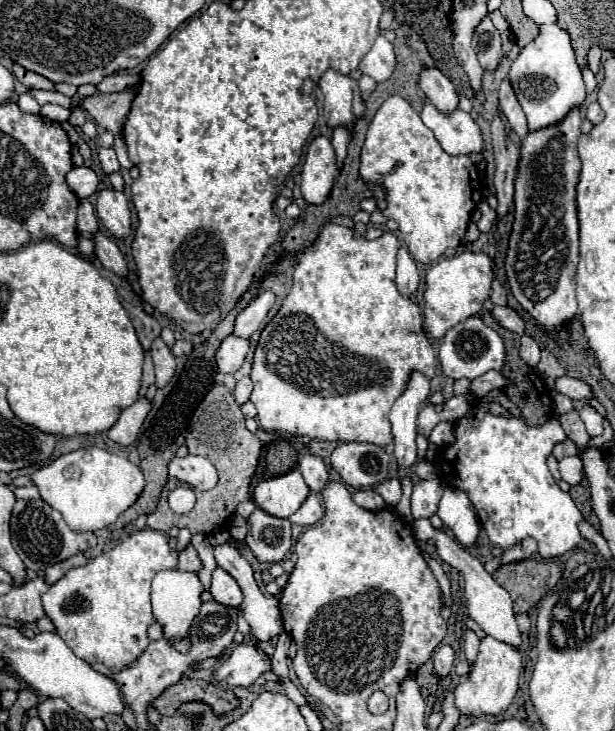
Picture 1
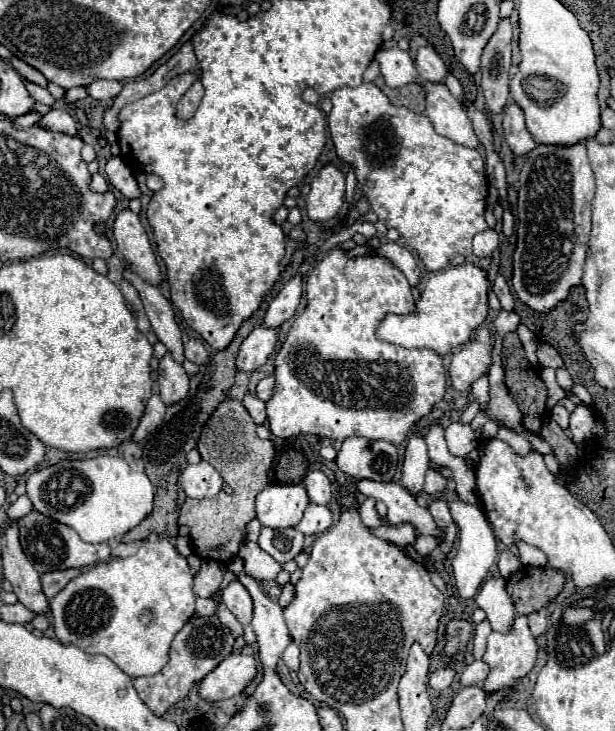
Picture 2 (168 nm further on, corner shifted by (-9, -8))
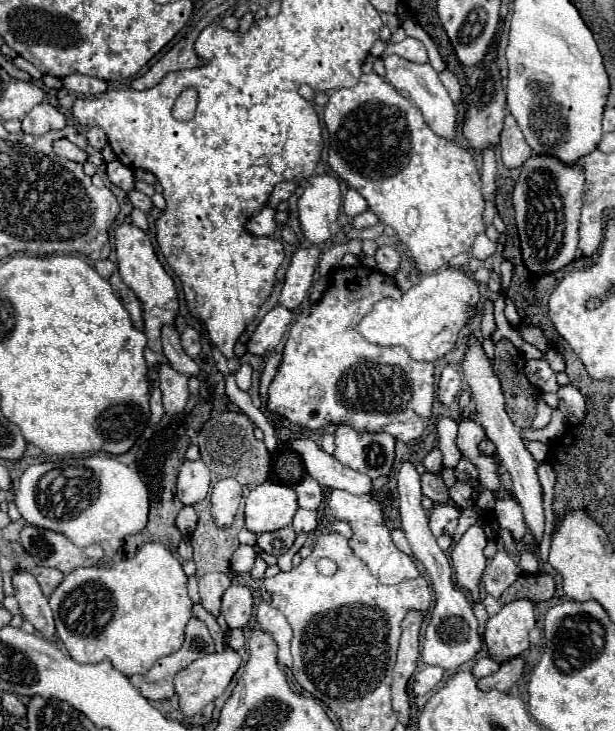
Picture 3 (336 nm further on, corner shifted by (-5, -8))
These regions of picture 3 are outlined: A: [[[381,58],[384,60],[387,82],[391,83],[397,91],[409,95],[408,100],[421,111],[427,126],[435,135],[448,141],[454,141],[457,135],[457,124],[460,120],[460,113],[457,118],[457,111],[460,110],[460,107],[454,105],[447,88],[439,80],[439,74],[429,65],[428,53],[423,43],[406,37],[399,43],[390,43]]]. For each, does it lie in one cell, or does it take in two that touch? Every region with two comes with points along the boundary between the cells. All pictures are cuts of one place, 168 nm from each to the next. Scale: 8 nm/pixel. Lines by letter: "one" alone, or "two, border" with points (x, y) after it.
A: two, border (383, 59), (389, 53), (394, 53), (412, 62), (428, 62)

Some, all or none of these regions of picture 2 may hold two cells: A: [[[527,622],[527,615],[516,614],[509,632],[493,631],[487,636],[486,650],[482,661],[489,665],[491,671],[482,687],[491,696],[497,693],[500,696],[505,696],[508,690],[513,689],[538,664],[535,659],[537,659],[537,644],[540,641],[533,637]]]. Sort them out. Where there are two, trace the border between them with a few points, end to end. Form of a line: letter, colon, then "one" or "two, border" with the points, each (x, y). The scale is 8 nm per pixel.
A: one

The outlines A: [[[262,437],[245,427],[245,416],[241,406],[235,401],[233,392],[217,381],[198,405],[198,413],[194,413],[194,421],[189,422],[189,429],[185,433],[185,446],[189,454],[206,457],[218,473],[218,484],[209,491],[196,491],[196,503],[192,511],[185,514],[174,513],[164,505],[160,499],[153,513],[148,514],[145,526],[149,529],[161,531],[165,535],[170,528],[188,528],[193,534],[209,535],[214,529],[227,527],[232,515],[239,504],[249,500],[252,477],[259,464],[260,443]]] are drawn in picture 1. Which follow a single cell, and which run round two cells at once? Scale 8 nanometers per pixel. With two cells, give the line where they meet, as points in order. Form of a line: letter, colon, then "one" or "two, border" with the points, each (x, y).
A: one

